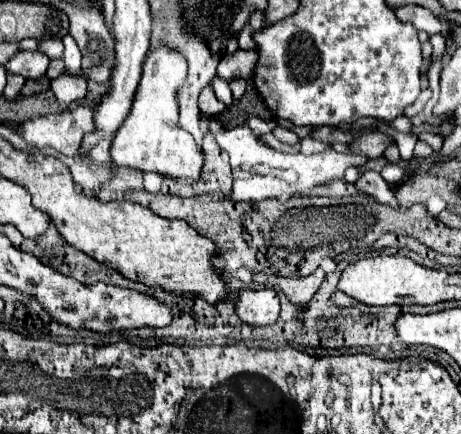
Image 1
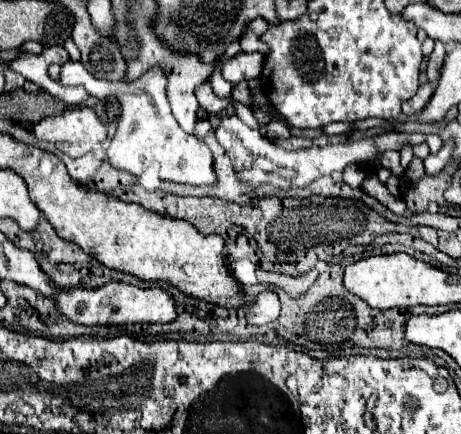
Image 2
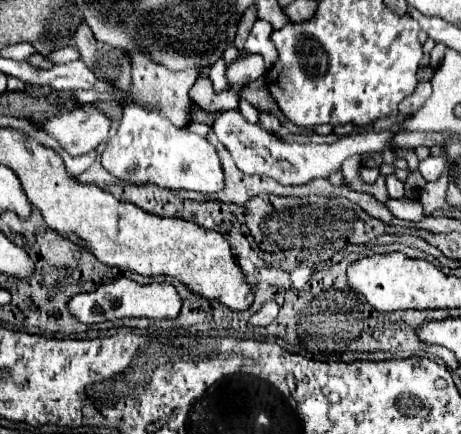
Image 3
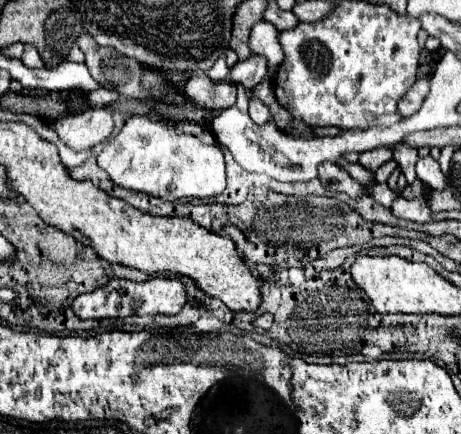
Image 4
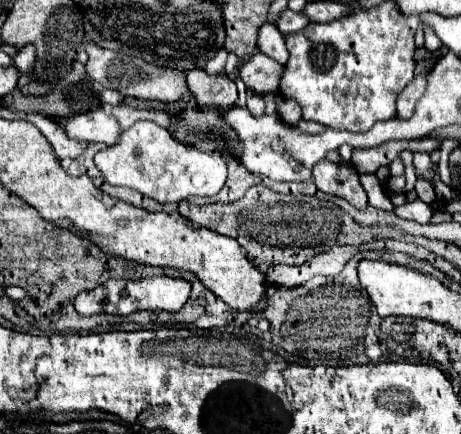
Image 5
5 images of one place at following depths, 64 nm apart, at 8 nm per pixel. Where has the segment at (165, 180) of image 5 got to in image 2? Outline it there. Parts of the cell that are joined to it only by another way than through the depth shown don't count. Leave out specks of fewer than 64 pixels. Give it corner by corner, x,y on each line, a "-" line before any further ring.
152,68
138,82
132,84
134,92
132,102
128,102
126,110
120,108
118,130
110,140
106,150
108,162
116,170
130,172
132,176
140,176
144,170
152,168
158,172
160,180
176,182
176,184
192,184
192,186
214,186
214,160
210,148
196,138
194,134
184,132
170,112
170,104
166,98
166,76
160,68

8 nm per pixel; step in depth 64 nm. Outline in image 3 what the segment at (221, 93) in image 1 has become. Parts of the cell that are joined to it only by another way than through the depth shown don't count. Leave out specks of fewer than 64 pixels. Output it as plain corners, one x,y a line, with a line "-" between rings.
220,58
212,68
210,68
210,80
214,82
214,90
222,92
228,88
228,80
226,80
226,62
224,58

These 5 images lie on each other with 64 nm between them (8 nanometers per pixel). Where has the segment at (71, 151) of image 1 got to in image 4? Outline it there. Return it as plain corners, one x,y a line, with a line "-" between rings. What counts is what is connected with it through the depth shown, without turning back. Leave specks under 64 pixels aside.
88,108
80,114
68,114
56,120
52,126
70,148
90,150
110,138
114,120
108,108

